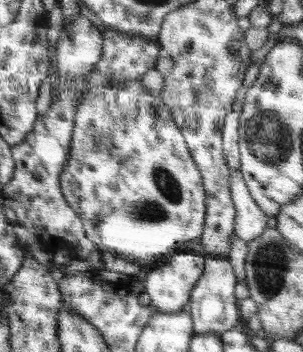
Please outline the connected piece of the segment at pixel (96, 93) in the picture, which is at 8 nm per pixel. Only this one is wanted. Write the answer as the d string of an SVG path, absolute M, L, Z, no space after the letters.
M140 81L81 91L60 187L69 206L82 220L86 237L100 249L115 251L137 264L157 265L162 256L194 246L205 227L206 196L199 169L169 108L160 96L151 96Z

